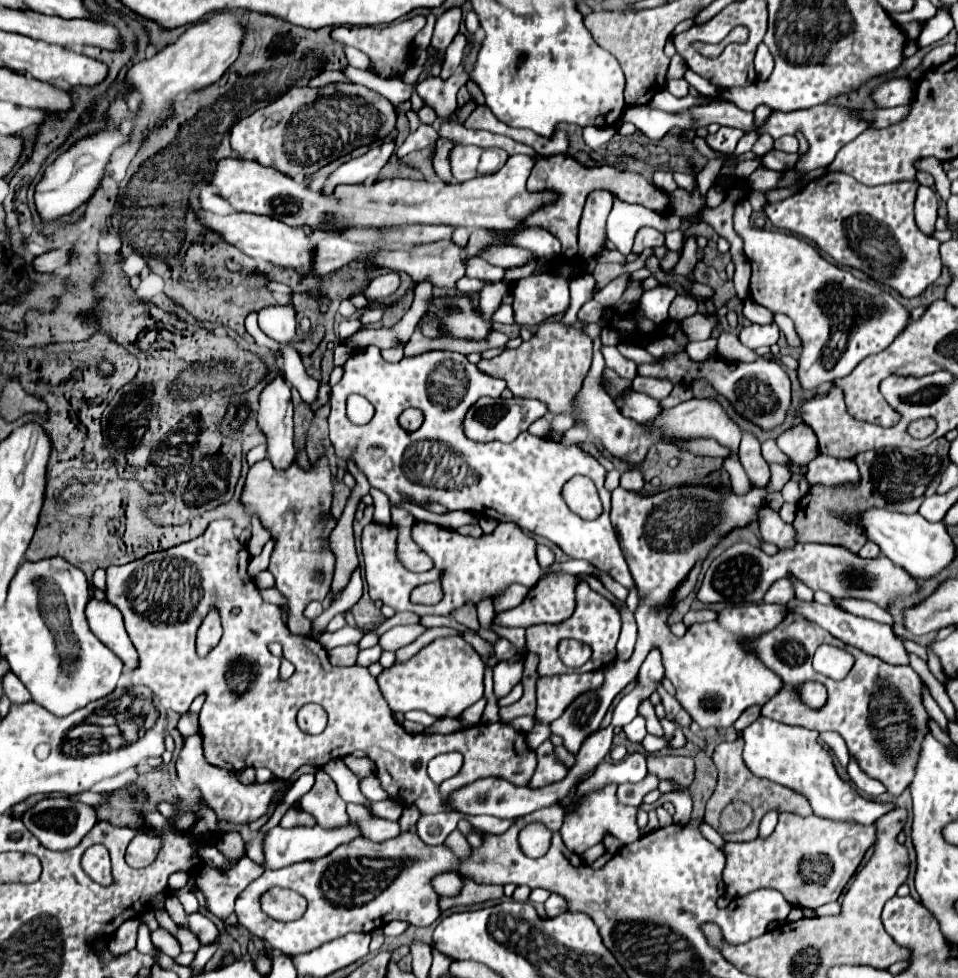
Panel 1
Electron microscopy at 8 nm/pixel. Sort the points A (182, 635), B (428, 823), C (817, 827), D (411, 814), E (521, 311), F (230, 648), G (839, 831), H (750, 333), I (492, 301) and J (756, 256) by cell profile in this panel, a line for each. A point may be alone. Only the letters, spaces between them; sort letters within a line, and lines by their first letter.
A F
B
C G
D
E
H
I
J

